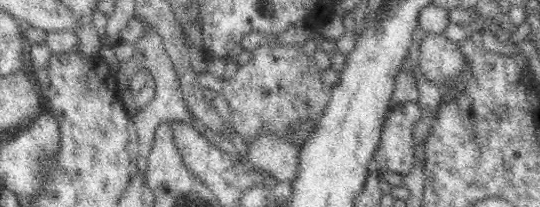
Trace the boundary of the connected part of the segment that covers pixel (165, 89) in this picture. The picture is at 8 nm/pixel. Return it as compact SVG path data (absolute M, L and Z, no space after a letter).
M146 24L143 27L143 31L142 37L132 45L133 49L129 59L120 64L120 71L122 75L124 75L124 79L129 81L138 73L138 71L140 71L140 69L146 69L153 75L153 79L156 83L155 95L150 103L144 105L142 110L133 117L134 126L136 126L136 133L138 134L139 139L137 169L140 172L144 172L147 168L148 157L155 139L156 127L158 127L161 122L187 120L188 111L190 112L190 109L185 105L179 78L175 72L172 60L163 46L161 36L158 35L157 31L150 24Z

